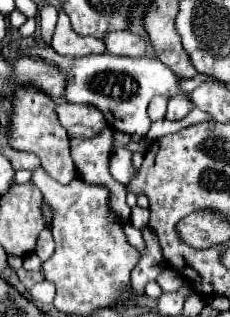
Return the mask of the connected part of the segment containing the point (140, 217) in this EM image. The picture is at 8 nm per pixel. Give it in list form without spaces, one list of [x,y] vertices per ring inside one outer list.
[[[135,207],[131,209],[131,221],[137,229],[141,229],[143,225],[147,225],[149,221],[149,209],[143,209],[143,207]]]

